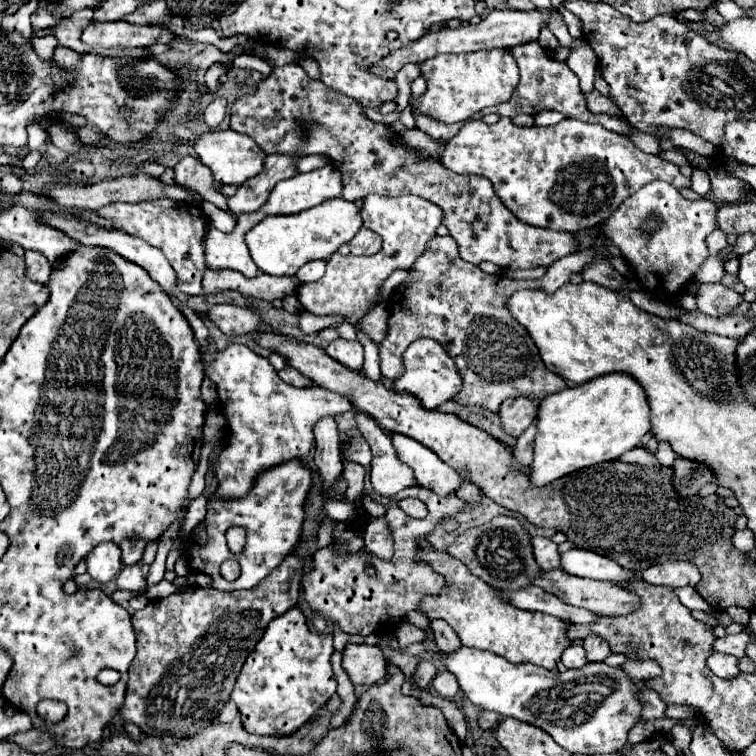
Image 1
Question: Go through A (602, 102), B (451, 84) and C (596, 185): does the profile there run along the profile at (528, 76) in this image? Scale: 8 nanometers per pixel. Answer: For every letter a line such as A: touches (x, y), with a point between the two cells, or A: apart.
A: touches (599, 113)
B: touches (517, 83)
C: touches (597, 124)

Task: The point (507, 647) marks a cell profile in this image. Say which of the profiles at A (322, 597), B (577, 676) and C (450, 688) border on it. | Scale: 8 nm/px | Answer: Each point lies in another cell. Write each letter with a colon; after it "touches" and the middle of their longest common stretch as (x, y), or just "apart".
A: touches (432, 571)
B: touches (508, 660)
C: apart

